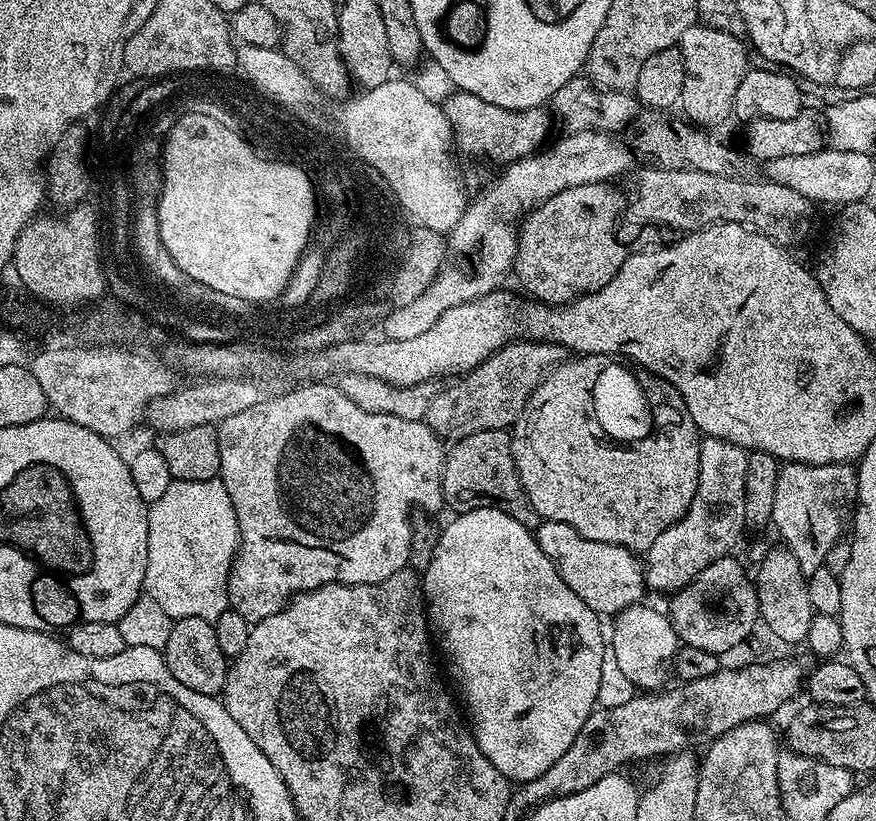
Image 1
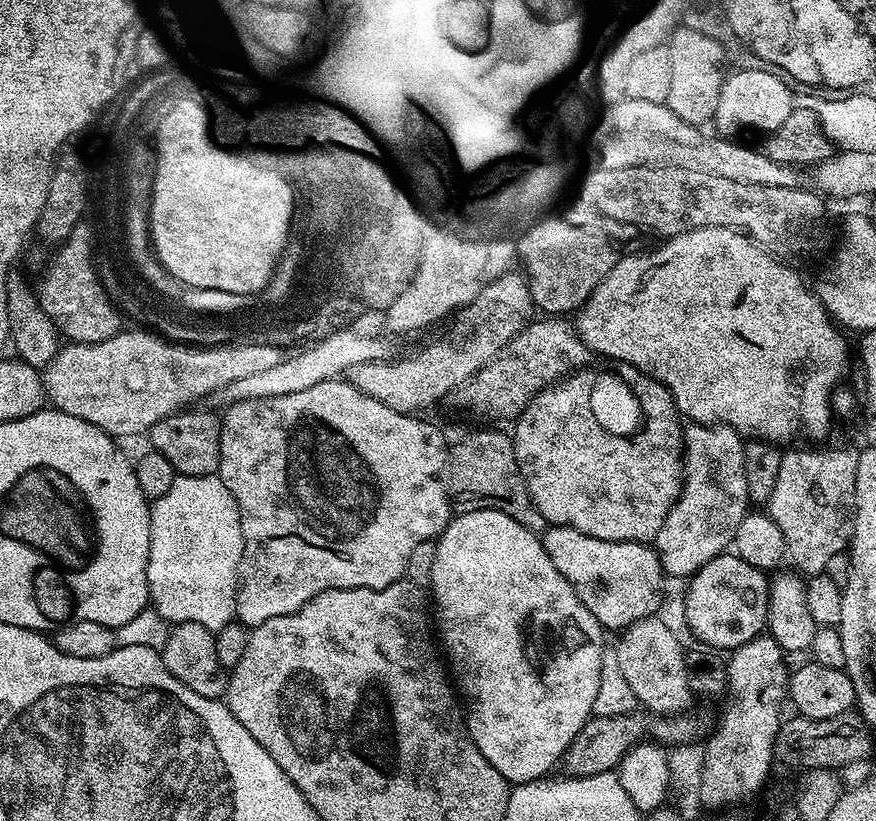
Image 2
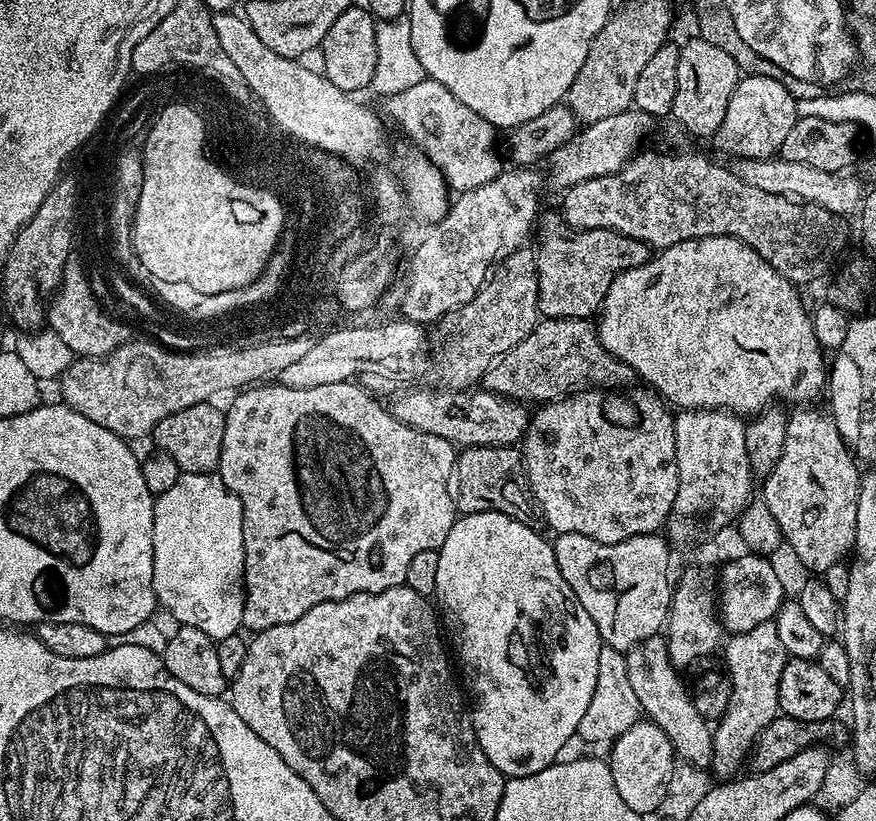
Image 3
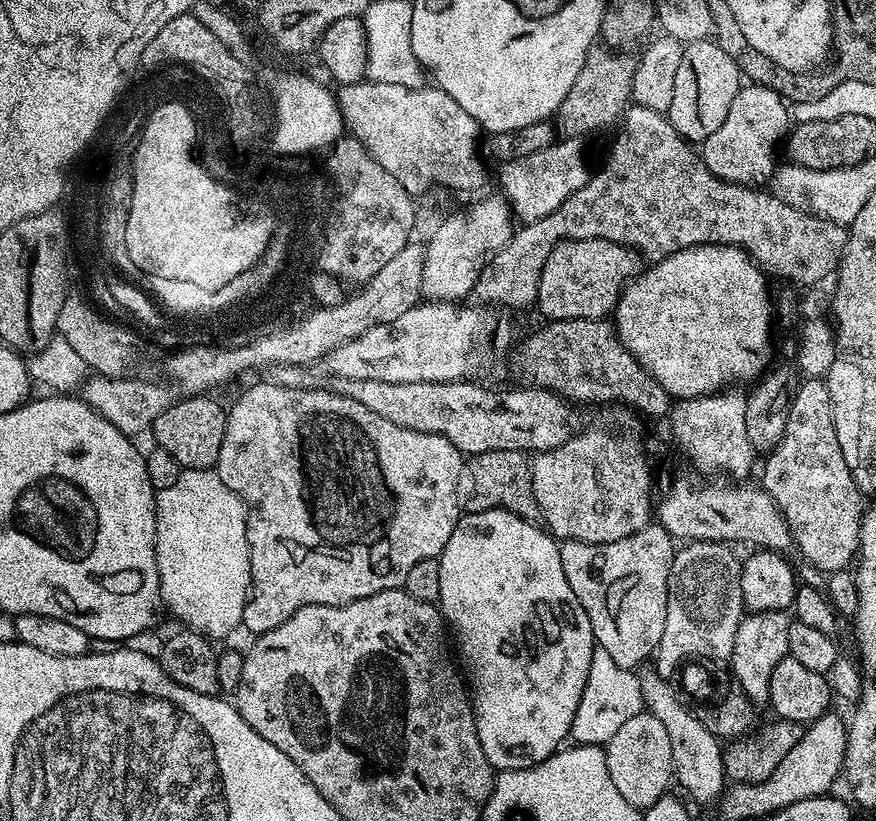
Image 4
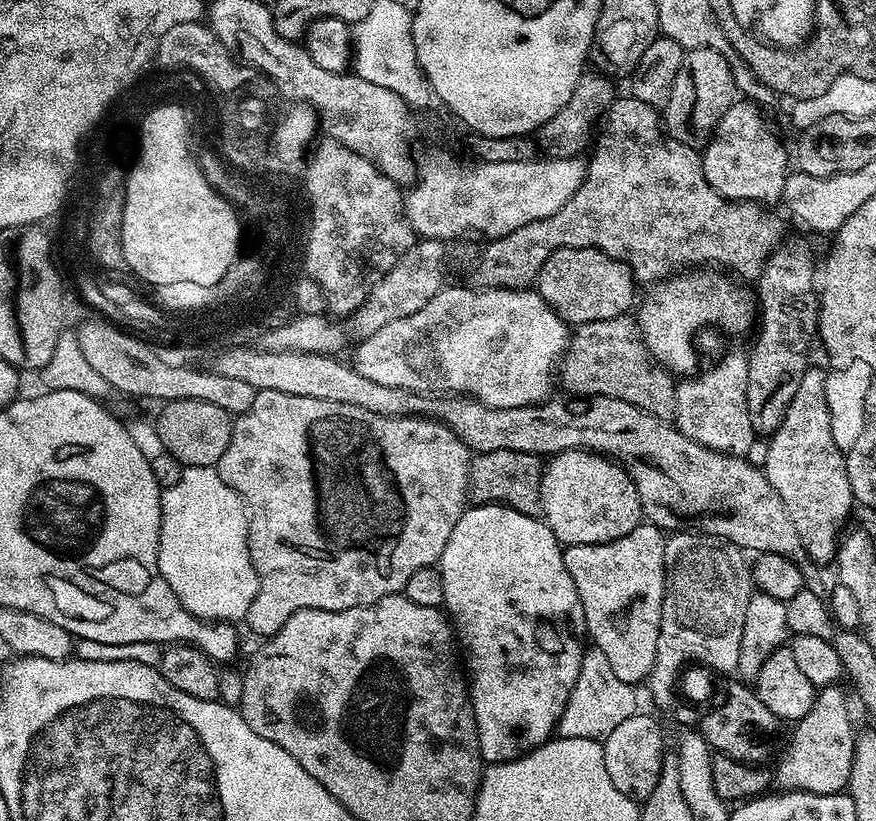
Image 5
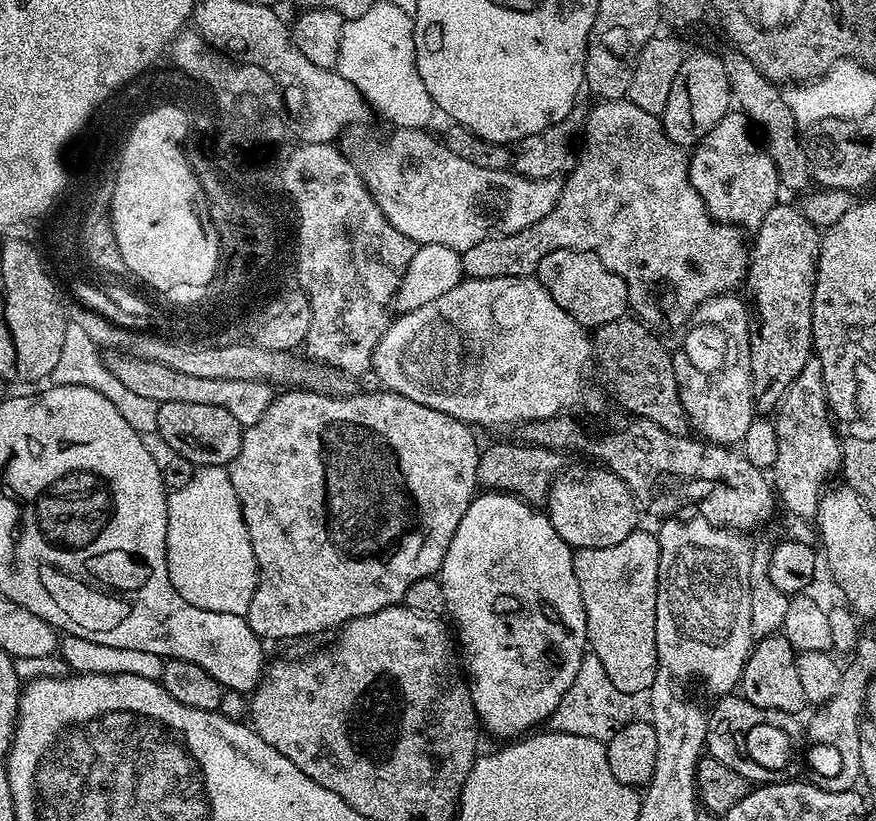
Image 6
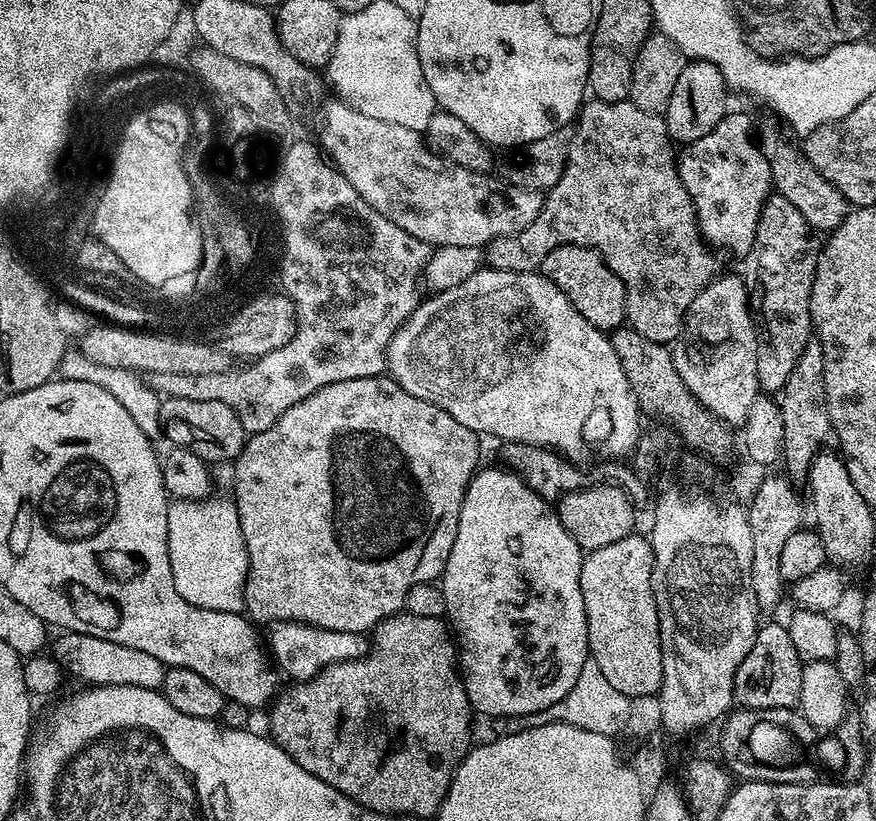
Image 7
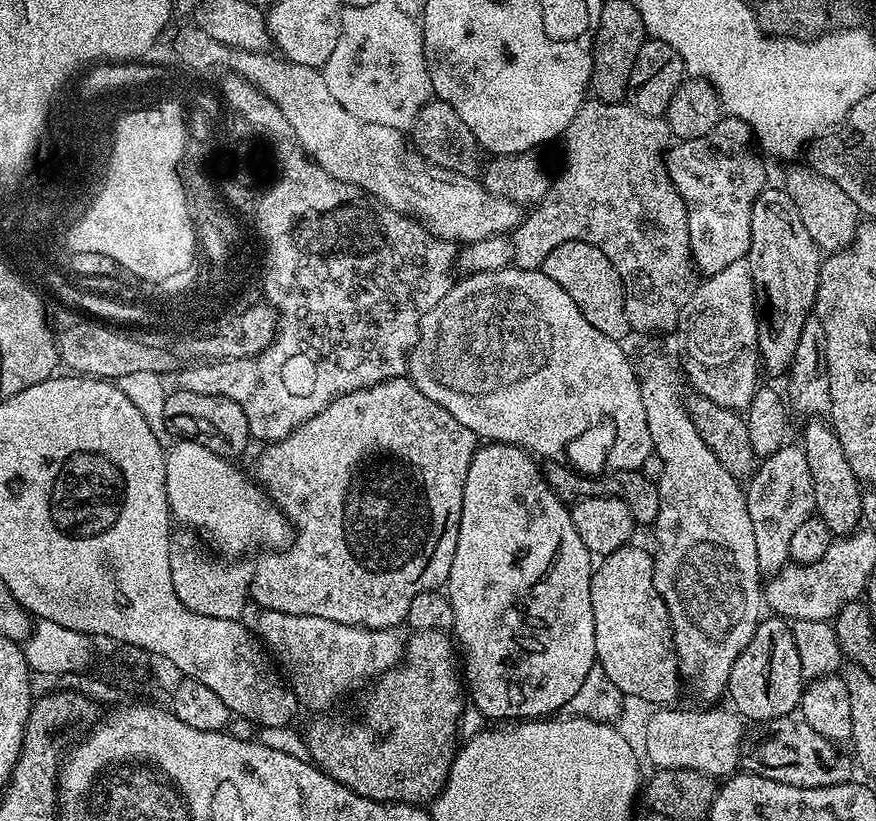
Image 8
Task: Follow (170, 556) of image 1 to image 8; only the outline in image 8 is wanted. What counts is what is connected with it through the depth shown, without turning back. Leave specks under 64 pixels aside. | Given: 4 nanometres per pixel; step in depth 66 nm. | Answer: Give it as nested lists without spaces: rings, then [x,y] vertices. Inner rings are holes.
[[[173,549],[171,556],[171,581],[174,582],[175,594],[187,609],[206,617],[237,620],[242,616],[245,606],[248,606],[252,569],[248,564],[240,562],[224,562],[218,564],[202,560],[188,550]]]

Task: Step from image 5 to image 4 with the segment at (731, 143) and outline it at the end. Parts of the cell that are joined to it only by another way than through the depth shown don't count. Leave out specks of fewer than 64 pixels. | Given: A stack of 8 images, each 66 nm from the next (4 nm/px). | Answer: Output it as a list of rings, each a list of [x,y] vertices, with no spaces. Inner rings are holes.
[[[755,82],[745,83],[738,94],[734,94],[734,102],[730,102],[730,110],[722,126],[704,140],[704,165],[718,178],[731,184],[763,185],[763,180],[765,183],[778,167],[776,143],[779,140],[781,143],[789,131],[788,116],[790,120],[789,105],[773,88]]]

